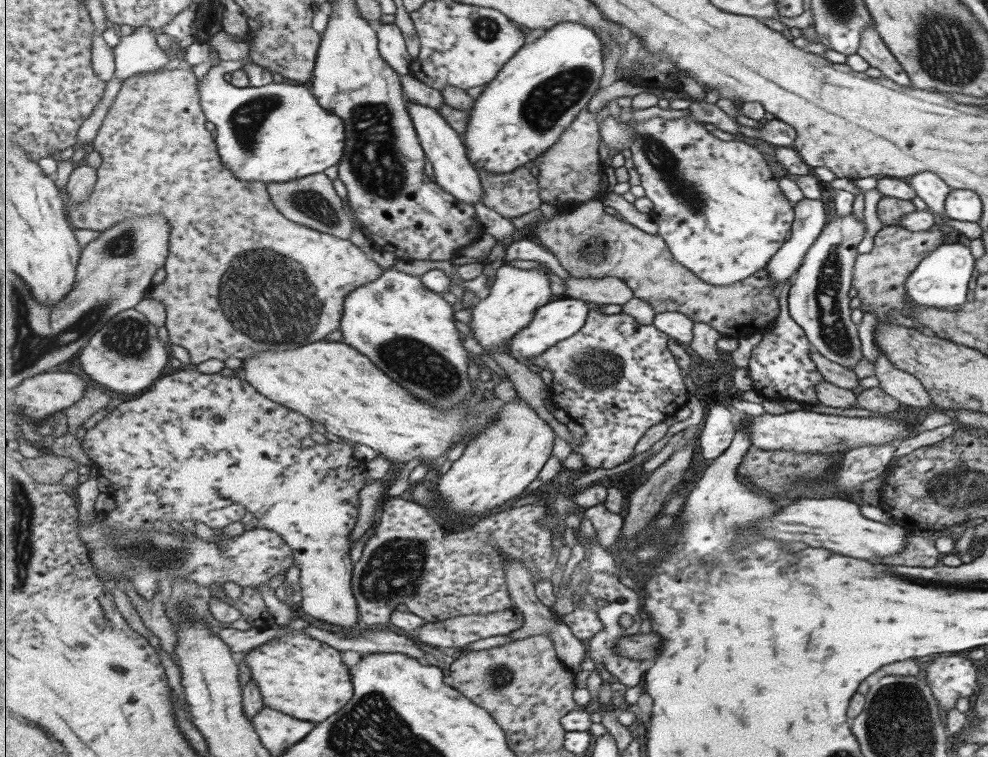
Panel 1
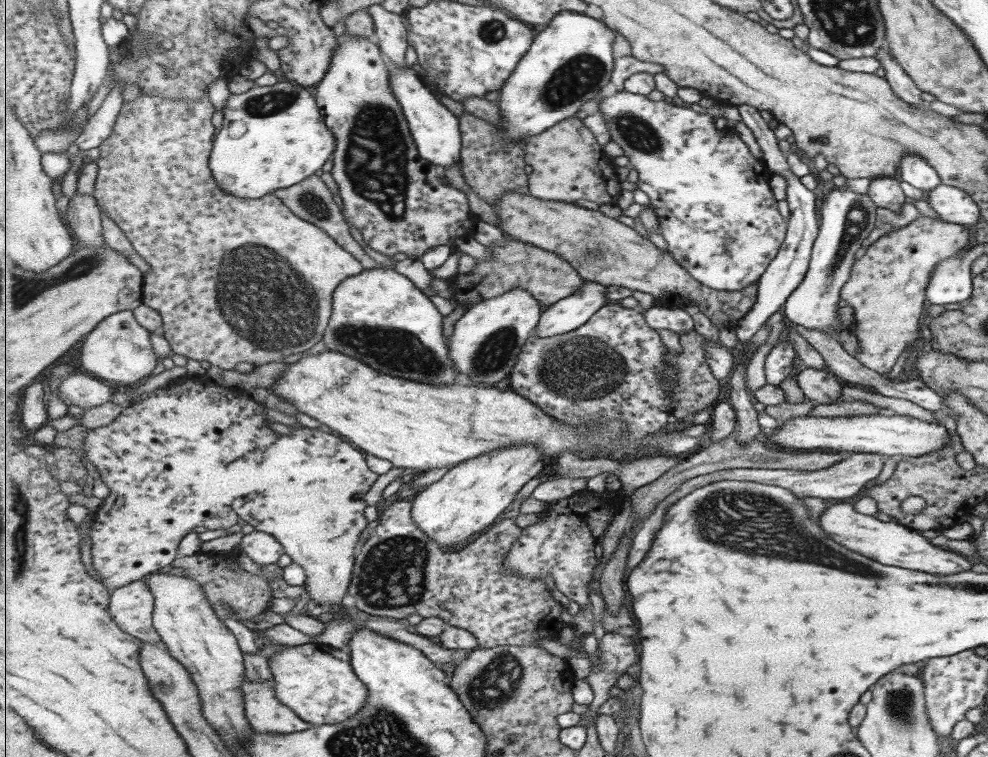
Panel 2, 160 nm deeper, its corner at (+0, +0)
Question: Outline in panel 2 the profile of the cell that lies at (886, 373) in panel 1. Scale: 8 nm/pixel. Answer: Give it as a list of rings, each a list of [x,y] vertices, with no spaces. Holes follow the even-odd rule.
[[[919,216],[907,226],[880,236],[866,247],[865,253],[850,268],[848,279],[843,284],[839,299],[853,309],[853,323],[850,327],[858,342],[855,360],[873,372],[878,378],[891,372],[897,356],[908,346],[919,343],[923,325],[921,323],[925,308],[925,287],[929,282],[935,265],[946,258],[963,253],[969,247],[969,232],[961,225],[933,220]]]

